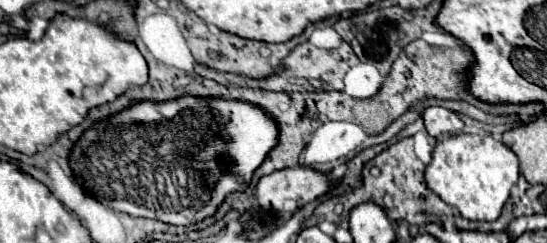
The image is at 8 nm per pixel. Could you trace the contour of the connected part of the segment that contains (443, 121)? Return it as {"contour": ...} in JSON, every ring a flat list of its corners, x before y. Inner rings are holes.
{"contour":[[428,107,422,117,424,117,426,131,436,139,440,139,444,135,460,133,464,127,464,121,456,113,448,111,444,107]]}

